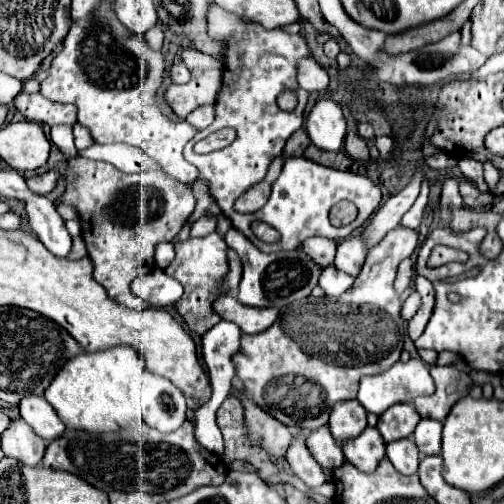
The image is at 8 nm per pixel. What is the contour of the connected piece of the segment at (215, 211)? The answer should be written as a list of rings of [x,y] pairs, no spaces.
[[[196,179],[194,183],[188,183],[188,187],[192,189],[192,193],[194,193],[194,197],[196,197],[196,209],[194,209],[194,213],[190,215],[188,223],[194,223],[194,221],[200,219],[202,215],[220,215],[220,213],[222,213],[220,207],[216,205],[216,201],[210,199],[210,193],[208,193],[208,189],[206,189],[206,183],[202,183],[202,181]]]

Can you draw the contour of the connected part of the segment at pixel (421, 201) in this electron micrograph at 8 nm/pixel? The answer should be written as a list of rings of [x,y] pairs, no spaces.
[[[424,179],[421,184],[421,190],[418,195],[418,199],[414,201],[414,205],[410,207],[410,211],[402,217],[402,225],[404,227],[410,227],[410,229],[418,229],[420,227],[420,221],[422,221],[422,213],[424,213],[424,207],[428,205],[429,192],[430,192],[431,180]]]

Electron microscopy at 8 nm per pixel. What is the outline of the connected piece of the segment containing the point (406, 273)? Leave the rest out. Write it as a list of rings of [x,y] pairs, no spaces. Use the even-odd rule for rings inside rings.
[[[404,259],[398,267],[398,275],[396,275],[396,281],[394,281],[394,287],[396,287],[396,293],[404,293],[404,289],[410,287],[412,279],[414,279],[414,265],[415,259]]]

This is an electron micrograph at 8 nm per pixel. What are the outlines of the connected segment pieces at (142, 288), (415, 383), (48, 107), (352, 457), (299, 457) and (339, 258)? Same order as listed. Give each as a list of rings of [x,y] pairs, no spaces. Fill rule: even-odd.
[[[154,269],[148,275],[136,277],[132,291],[136,297],[154,307],[174,305],[182,297],[182,285],[176,279],[168,277],[162,269]]]
[[[414,357],[410,361],[398,361],[394,363],[388,371],[380,373],[380,375],[372,375],[372,377],[364,377],[360,379],[360,391],[358,391],[358,401],[362,403],[362,407],[370,413],[384,413],[388,407],[396,405],[396,403],[410,403],[412,399],[420,397],[420,395],[432,395],[434,393],[434,381],[430,377],[430,367],[420,359]]]
[[[18,93],[14,99],[14,107],[16,111],[20,111],[26,119],[30,121],[40,121],[48,127],[58,125],[58,123],[66,123],[66,125],[74,125],[77,121],[77,108],[74,105],[60,105],[54,103],[46,97],[42,97],[40,93]]]
[[[366,427],[366,431],[362,431],[362,435],[342,443],[342,451],[354,467],[368,473],[378,467],[380,459],[384,459],[386,443],[376,427]]]
[[[294,433],[294,441],[286,453],[286,461],[290,465],[290,471],[300,477],[308,487],[320,487],[324,485],[326,477],[322,467],[316,463],[316,459],[312,457],[312,453],[308,451],[306,443],[304,443],[304,435],[302,433]]]
[[[358,235],[356,237],[348,237],[338,245],[334,265],[340,271],[348,273],[350,277],[358,277],[358,273],[360,273],[360,269],[364,265],[364,257],[366,257],[366,251],[364,251],[362,239]]]

